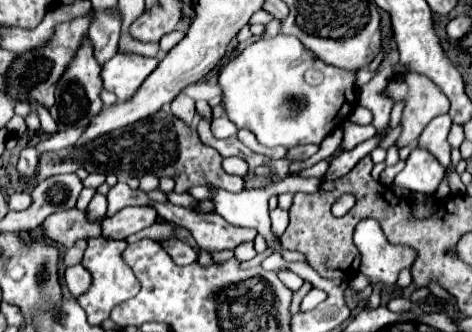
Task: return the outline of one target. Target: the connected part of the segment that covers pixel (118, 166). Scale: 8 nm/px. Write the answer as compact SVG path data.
M164 109L124 129L104 133L104 137L96 137L96 141L90 141L80 149L66 147L62 151L40 153L34 181L42 181L44 177L60 175L60 173L76 173L80 167L84 167L88 173L104 173L104 175L112 173L118 179L142 177L146 173L158 177L174 177L176 193L188 193L188 189L196 185L224 187L226 191L234 191L234 193L240 193L244 189L244 179L236 175L228 175L224 171L220 153L200 141L198 129L196 127L188 129L184 121L172 117L172 113Z

